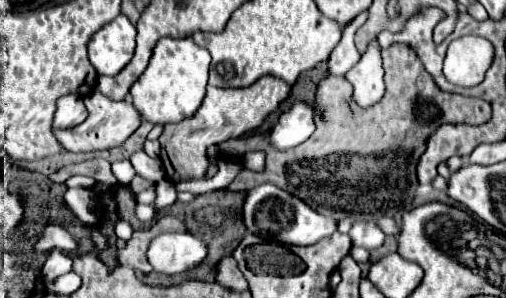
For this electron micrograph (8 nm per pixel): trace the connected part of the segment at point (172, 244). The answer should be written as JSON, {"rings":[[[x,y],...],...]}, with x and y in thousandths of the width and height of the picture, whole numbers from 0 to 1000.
{"rings":[[[320,782],[292,836],[292,883],[308,916],[348,923],[391,896],[407,862],[407,815],[375,782]]]}

